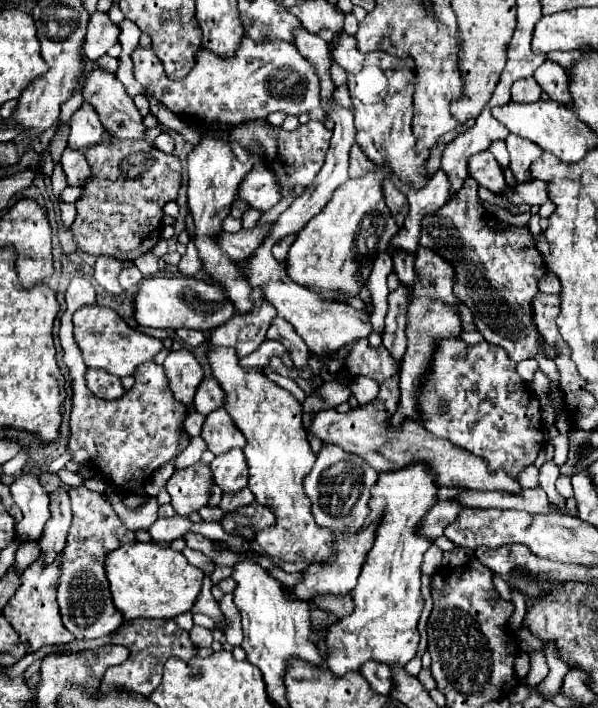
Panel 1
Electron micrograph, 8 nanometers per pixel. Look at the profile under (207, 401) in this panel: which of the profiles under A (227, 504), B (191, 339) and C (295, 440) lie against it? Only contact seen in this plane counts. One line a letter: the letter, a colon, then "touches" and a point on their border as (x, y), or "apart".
A: apart
B: apart
C: touches (221, 388)

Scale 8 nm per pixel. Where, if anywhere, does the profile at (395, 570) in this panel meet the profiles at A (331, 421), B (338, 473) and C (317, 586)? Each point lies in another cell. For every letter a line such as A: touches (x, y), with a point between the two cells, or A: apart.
A: touches (415, 462)
B: touches (368, 500)
C: touches (365, 556)

